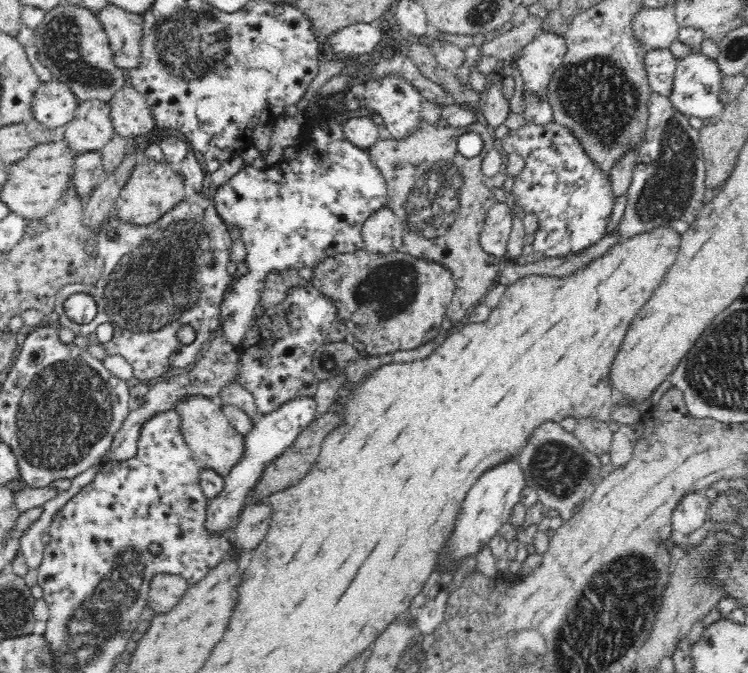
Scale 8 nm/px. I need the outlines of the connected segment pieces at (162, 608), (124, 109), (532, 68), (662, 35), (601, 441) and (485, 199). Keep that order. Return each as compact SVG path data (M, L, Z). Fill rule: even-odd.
M154 576L151 578L147 606L154 610L155 616L170 612L179 604L189 585L182 576Z
M125 86L114 92L108 102L114 131L132 141L154 128L155 121L142 96L133 88Z
M544 30L537 33L532 42L528 43L516 56L516 65L517 68L522 71L525 90L527 90L527 92L535 92L538 96L545 97L546 94L538 94L538 91L541 87L548 86L548 81L552 76L552 72L561 66L566 52L568 52L567 44L563 35L558 35L558 33L554 33L554 31Z
M672 2L664 8L642 7L633 16L631 27L635 39L646 49L668 49L679 30Z
M592 417L579 418L573 433L582 445L599 457L610 451L613 433L607 421Z
M444 119L435 125L422 121L420 129L412 137L396 142L387 135L373 144L367 151L372 164L378 167L387 184L387 208L392 209L396 216L404 221L403 251L413 257L436 261L448 267L455 280L455 291L447 306L445 316L448 320L457 321L472 313L474 306L488 290L495 286L494 278L498 274L499 258L487 253L480 244L479 234L482 230L485 216L496 199L492 195L492 188L484 184L481 174L481 162L488 151L494 148L495 138L492 130L479 121L463 128L453 128ZM476 132L484 142L482 154L476 158L464 158L458 154L456 143L462 134Z

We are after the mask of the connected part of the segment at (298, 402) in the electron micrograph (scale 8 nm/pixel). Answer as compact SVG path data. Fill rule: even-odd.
M303 396L291 398L268 414L261 415L254 420L251 431L243 438L243 451L236 464L229 468L224 477L222 492L214 499L209 499L208 512L206 512L206 527L213 532L220 529L229 529L228 522L232 516L236 516L246 504L247 492L257 483L264 470L264 466L280 456L298 436L298 433L306 428L313 420L316 412L316 400L314 397Z

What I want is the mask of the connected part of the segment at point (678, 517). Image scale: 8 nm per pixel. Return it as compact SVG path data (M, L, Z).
M687 492L672 511L672 528L684 534L698 530L709 518L709 505L703 492Z

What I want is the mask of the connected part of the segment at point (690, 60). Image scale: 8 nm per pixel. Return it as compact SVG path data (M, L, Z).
M700 52L689 54L678 60L672 82L672 90L667 97L672 108L675 108L683 119L696 117L698 119L717 119L723 112L719 101L722 86L722 73L717 61L702 55Z

